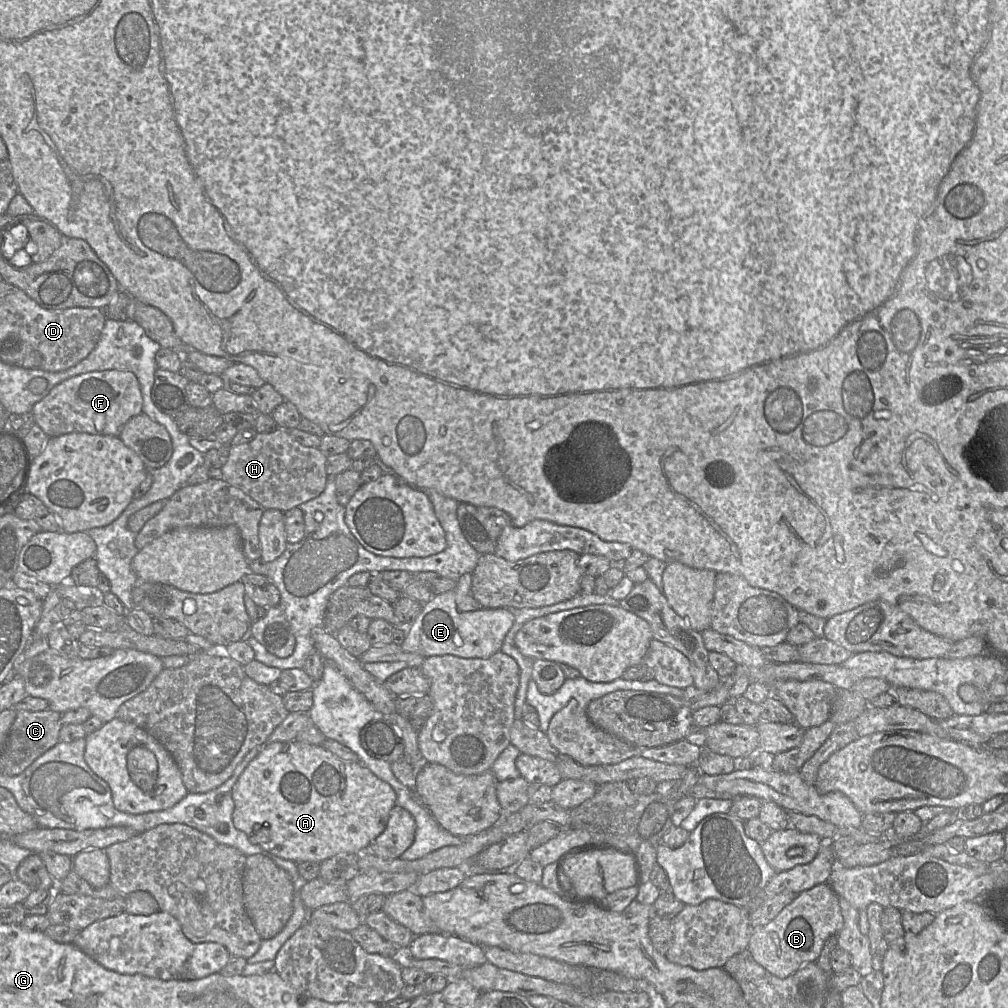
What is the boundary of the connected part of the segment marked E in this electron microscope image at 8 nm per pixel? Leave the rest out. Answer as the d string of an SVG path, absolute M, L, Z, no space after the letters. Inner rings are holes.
M465 573L458 579L453 590L433 595L415 621L407 627L403 650L425 658L446 654L461 658L488 658L499 651L514 623L514 614L508 608L482 607L476 611L460 611L456 595L471 593L471 586L472 573Z

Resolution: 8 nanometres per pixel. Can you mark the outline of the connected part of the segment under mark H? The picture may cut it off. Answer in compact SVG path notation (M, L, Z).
M278 427L270 433L257 433L248 443L230 446L222 479L242 490L264 509L286 512L319 496L327 483L325 456L317 447L307 447Z

